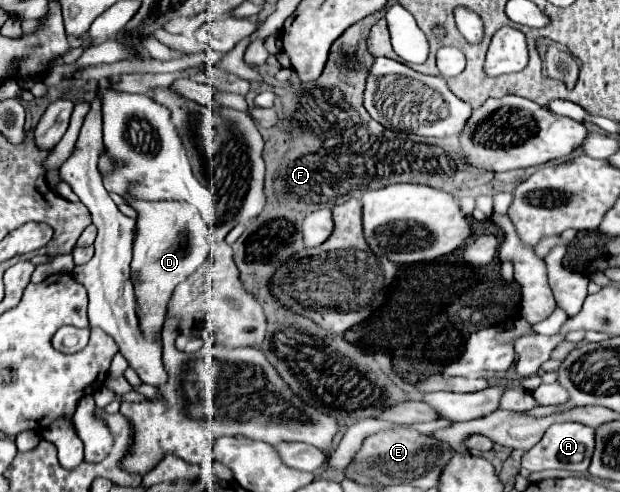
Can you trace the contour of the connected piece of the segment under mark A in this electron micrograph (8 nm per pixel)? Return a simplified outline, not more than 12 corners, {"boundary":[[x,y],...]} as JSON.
{"boundary":[[551,425],[521,467],[587,471],[595,431]]}

